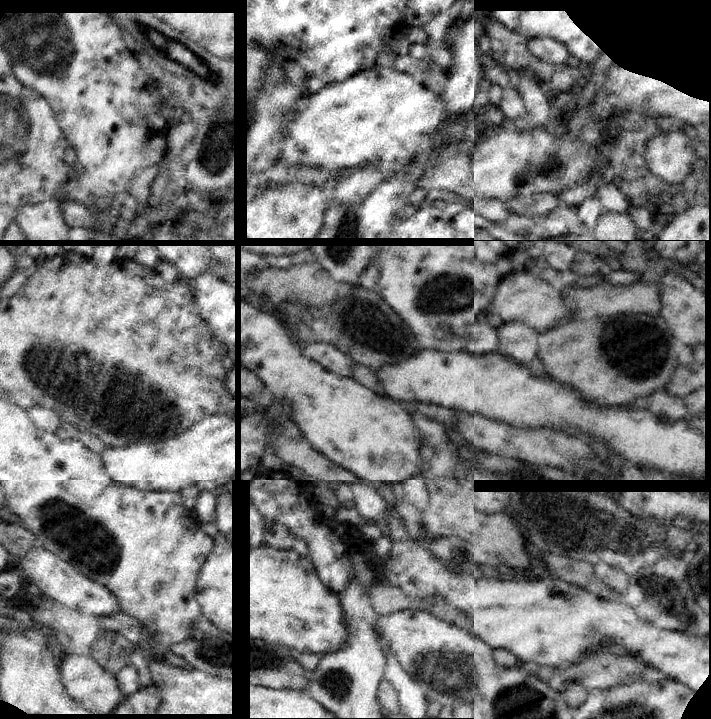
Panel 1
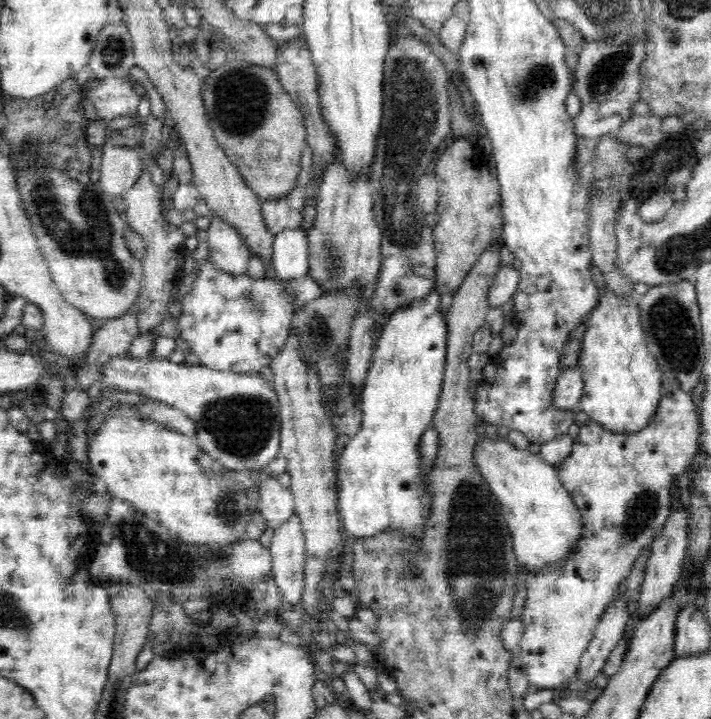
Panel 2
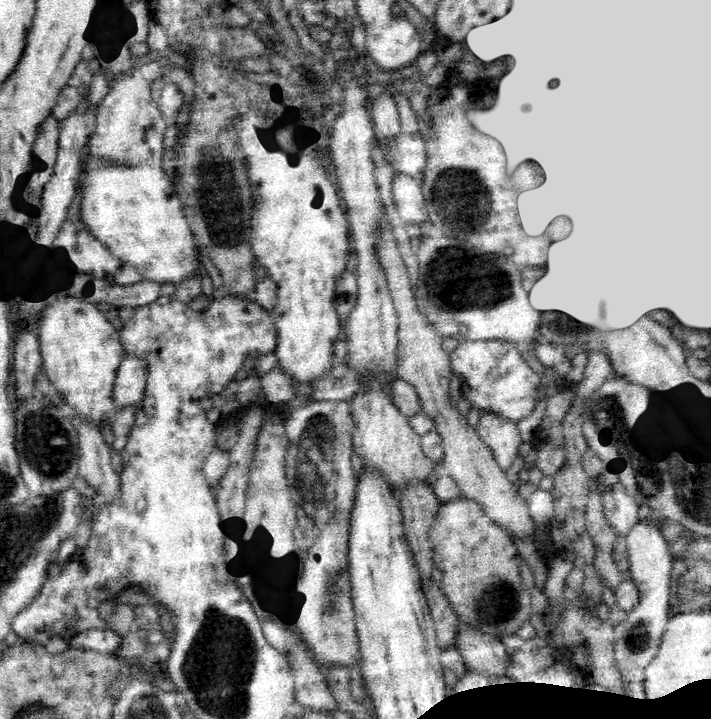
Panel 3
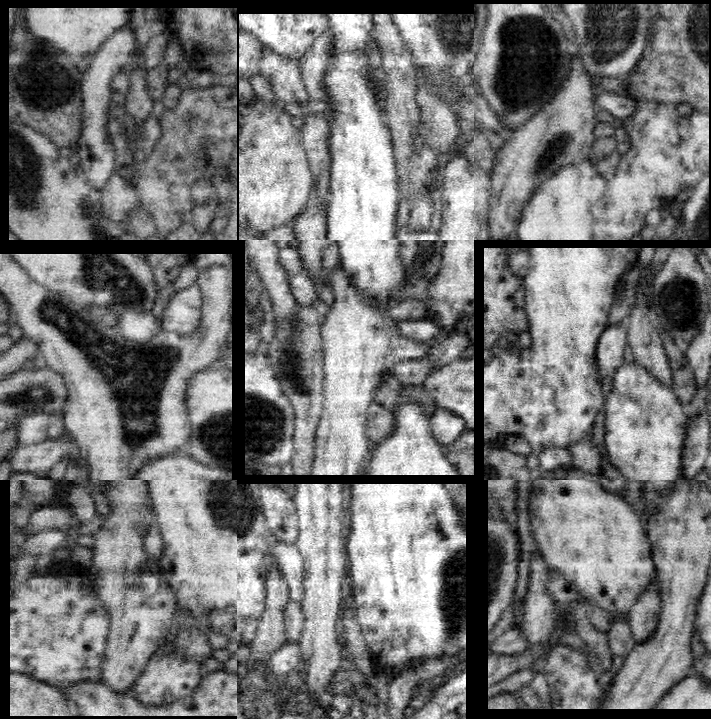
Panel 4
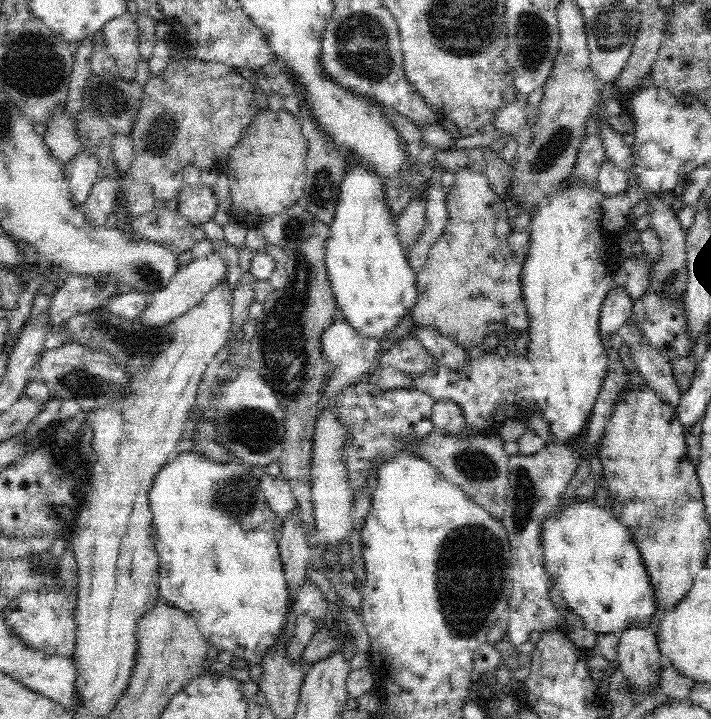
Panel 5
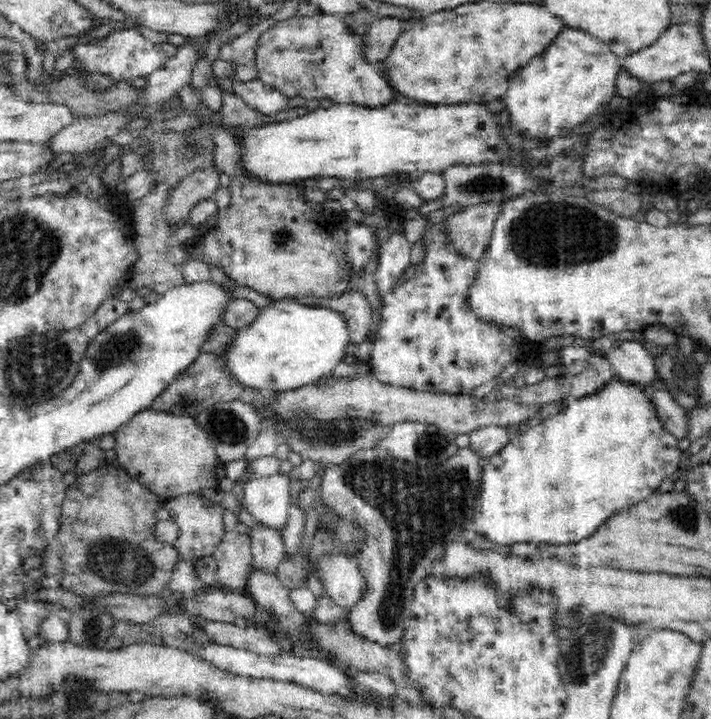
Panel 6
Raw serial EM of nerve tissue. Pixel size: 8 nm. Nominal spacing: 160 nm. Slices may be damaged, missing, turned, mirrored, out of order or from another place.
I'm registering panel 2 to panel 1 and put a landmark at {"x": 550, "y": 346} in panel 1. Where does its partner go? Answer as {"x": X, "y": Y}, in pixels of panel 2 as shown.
{"x": 265, "y": 179}

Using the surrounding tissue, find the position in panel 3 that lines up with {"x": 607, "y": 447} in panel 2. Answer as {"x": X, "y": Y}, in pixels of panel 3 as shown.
{"x": 95, "y": 305}

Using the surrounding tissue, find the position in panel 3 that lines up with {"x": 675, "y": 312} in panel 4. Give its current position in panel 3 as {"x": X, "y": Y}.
{"x": 55, "y": 454}

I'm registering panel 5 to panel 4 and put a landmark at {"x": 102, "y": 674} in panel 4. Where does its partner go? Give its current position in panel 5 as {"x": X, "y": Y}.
{"x": 93, "y": 677}

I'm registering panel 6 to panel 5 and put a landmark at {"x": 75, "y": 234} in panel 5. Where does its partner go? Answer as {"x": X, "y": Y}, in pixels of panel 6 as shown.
{"x": 243, "y": 646}

